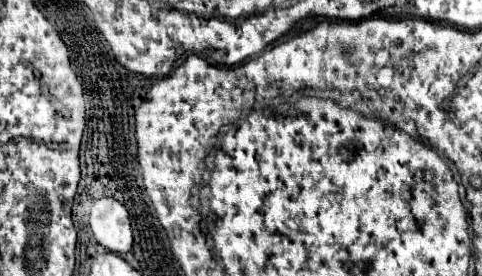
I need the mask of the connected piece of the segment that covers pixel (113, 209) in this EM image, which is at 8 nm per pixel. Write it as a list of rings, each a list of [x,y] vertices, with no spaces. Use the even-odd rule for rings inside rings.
[[[110,197],[96,199],[90,211],[90,229],[96,241],[118,255],[124,255],[132,249],[132,227],[128,209]]]

